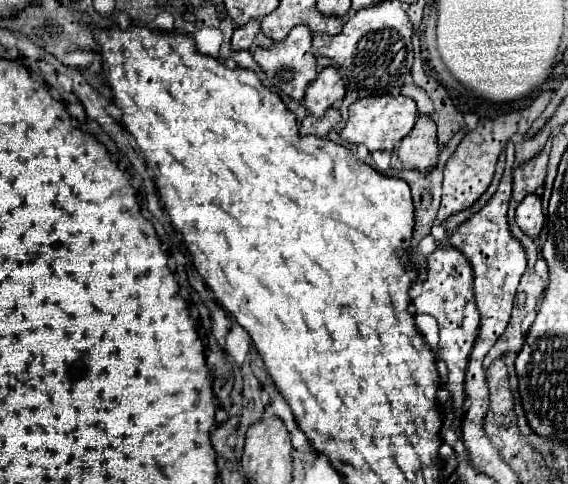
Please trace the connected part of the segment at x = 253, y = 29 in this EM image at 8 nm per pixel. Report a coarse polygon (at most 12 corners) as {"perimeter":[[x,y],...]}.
{"perimeter":[[258,20],[236,28],[232,50],[250,50],[258,32]]}

